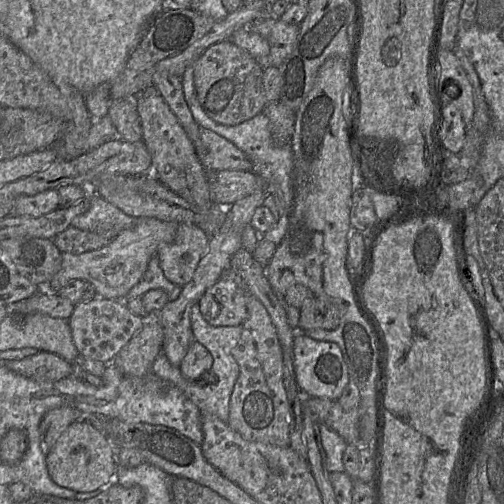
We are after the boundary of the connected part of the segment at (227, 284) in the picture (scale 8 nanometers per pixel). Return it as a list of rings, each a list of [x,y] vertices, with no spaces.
[[[233,271],[222,276],[199,300],[203,318],[212,326],[239,326],[247,318],[248,291]]]

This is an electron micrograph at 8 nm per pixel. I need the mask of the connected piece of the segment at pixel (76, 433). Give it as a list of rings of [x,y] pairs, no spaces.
[[[84,419],[71,423],[46,454],[51,479],[75,492],[92,492],[111,484],[115,478],[117,458],[108,438]]]

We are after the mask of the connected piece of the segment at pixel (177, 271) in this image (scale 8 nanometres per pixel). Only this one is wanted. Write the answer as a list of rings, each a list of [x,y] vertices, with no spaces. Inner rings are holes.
[[[180,222],[174,240],[161,245],[156,253],[168,281],[182,288],[187,285],[206,255],[210,237],[198,225]]]

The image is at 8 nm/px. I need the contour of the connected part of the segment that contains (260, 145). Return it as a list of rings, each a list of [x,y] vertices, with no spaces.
[[[193,64],[188,66],[185,70],[182,81],[186,102],[196,122],[199,124],[199,127],[201,126],[214,131],[217,135],[231,142],[243,151],[252,163],[251,171],[264,180],[267,194],[272,194],[274,196],[280,213],[280,220],[278,220],[279,222],[276,223],[271,230],[260,233],[260,238],[267,239],[278,246],[285,235],[290,212],[294,204],[291,179],[293,169],[293,151],[291,144],[278,146],[274,143],[269,119],[263,113],[259,113],[251,119],[234,126],[218,124],[208,117],[197,99],[193,79]]]

